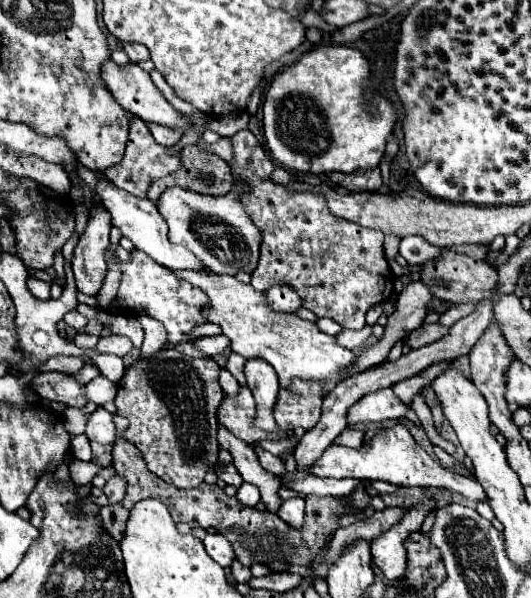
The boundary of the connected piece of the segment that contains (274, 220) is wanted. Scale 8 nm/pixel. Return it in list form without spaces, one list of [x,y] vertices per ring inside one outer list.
[[[240,130],[232,136],[234,146],[234,164],[232,176],[234,182],[242,180],[252,186],[250,194],[244,196],[244,206],[254,224],[264,232],[262,246],[260,246],[260,262],[256,270],[252,272],[252,286],[254,290],[266,292],[274,284],[286,284],[292,286],[298,296],[302,298],[302,306],[312,310],[316,316],[326,316],[338,322],[342,328],[362,330],[366,326],[364,316],[368,308],[386,302],[394,292],[394,274],[388,268],[388,262],[384,258],[382,242],[384,234],[378,230],[362,228],[358,224],[352,224],[342,218],[334,218],[326,206],[326,200],[322,194],[310,194],[310,192],[290,192],[280,184],[270,182],[270,172],[274,170],[272,160],[266,156],[264,148],[256,140],[256,136],[250,130]]]

